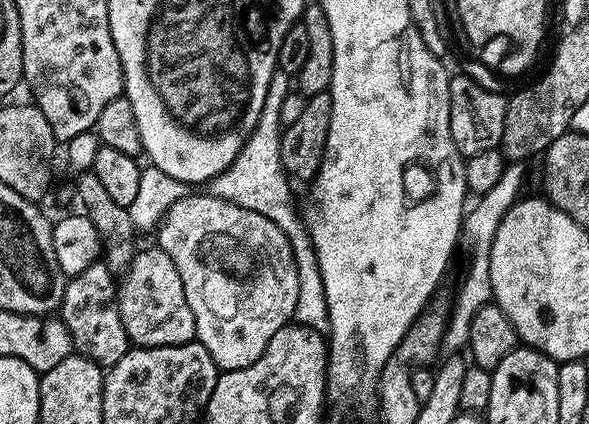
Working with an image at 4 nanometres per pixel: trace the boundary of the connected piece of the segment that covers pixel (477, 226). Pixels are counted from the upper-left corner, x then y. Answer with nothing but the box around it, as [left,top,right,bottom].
[444,162,524,353]

